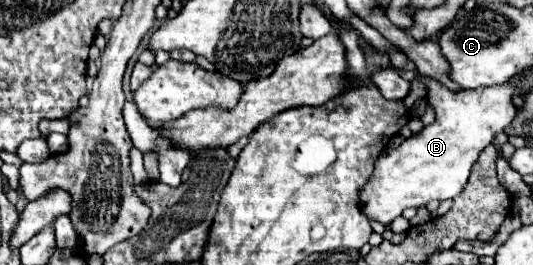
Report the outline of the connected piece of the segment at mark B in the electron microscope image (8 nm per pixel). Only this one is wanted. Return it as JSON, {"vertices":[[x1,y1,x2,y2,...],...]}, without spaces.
{"vertices":[[422,77,428,85,428,101,436,109,436,121,408,137,400,147,386,149,374,163,374,173,360,189,360,211,368,221,392,223,408,207,426,207,430,201,454,199,466,185,472,165,494,135,504,131,516,115,512,95,516,85,494,85,452,93,440,83]]}

